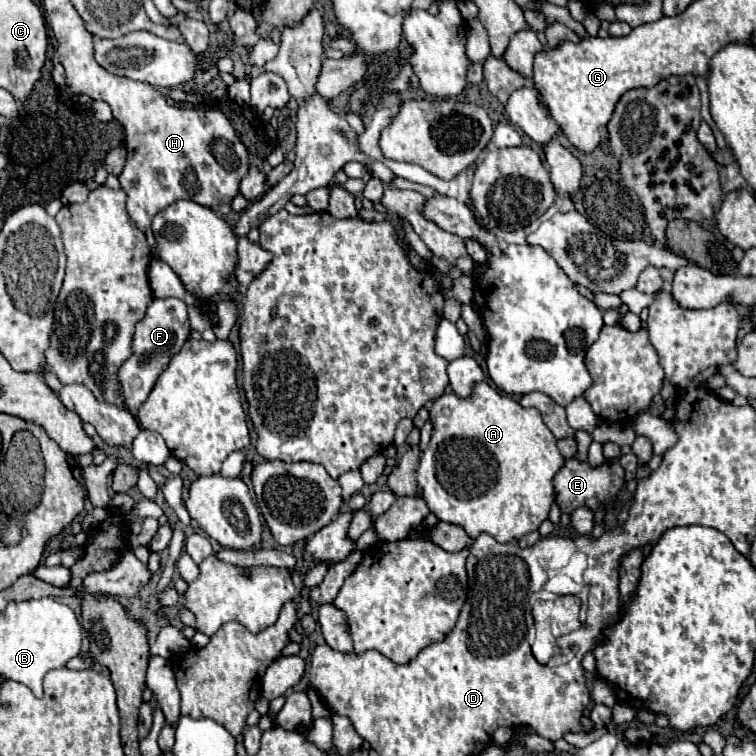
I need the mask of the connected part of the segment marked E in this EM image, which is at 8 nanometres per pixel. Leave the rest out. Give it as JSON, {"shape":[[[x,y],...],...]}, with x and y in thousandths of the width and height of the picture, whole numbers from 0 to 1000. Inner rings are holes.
{"shape":[[[754,607],[754,610],[749,610],[743,623],[733,634],[735,665],[741,668],[741,676],[746,676],[746,679],[757,679],[765,671],[780,671],[788,676],[799,665],[810,668],[812,655],[820,649],[823,639],[825,639],[823,618],[817,618],[817,610],[810,615],[796,612],[791,620],[783,620],[778,612],[767,612],[765,607]]]}

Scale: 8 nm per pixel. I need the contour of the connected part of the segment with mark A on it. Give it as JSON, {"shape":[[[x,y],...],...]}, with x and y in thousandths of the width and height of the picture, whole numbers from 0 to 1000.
{"shape":[[[643,504],[627,509],[622,525],[606,525],[587,520],[574,530],[569,544],[574,560],[571,581],[556,604],[553,644],[563,660],[569,676],[590,692],[611,697],[624,713],[635,705],[646,705],[661,718],[688,713],[701,702],[709,702],[733,665],[730,634],[746,615],[746,604],[735,591],[735,581],[720,562],[709,538],[690,538],[677,525],[661,520]]]}

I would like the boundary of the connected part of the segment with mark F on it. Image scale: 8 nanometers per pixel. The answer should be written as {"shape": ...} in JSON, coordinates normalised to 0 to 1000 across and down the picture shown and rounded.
{"shape":[[[222,393],[222,396],[204,396],[198,401],[190,422],[180,433],[175,472],[156,491],[161,522],[175,546],[183,544],[183,538],[193,530],[198,512],[204,512],[204,501],[209,501],[209,496],[220,488],[220,480],[228,475],[228,470],[233,470],[241,462],[241,454],[249,448],[249,443],[251,443],[249,403],[243,398]]]}

